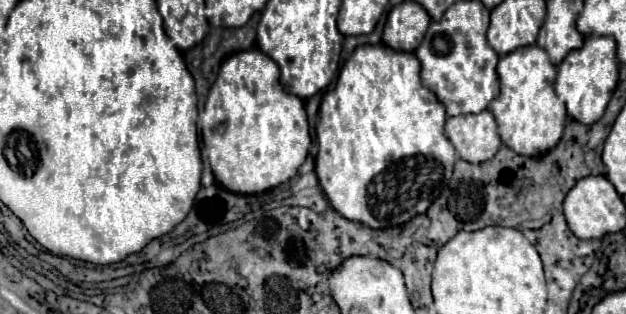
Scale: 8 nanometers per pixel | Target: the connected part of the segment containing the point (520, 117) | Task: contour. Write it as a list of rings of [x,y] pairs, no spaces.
[[[524,46],[506,54],[498,62],[500,94],[490,102],[488,110],[498,122],[502,142],[520,156],[542,156],[562,138],[566,110],[554,94],[556,66],[540,46]]]

